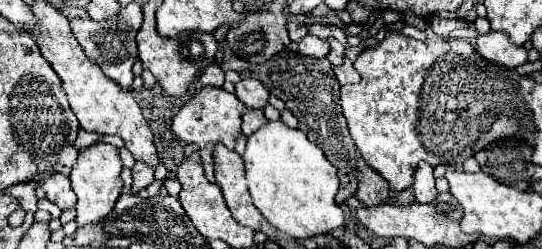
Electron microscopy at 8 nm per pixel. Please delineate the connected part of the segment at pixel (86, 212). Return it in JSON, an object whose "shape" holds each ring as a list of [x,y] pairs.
{"shape":[[[97,142],[93,146],[79,150],[79,158],[77,158],[77,162],[69,174],[71,188],[77,194],[77,206],[75,208],[77,208],[77,224],[79,226],[99,222],[101,218],[105,218],[113,210],[113,206],[115,206],[115,202],[123,190],[121,170],[123,170],[123,164],[119,158],[119,148],[115,148],[113,144]]]}

